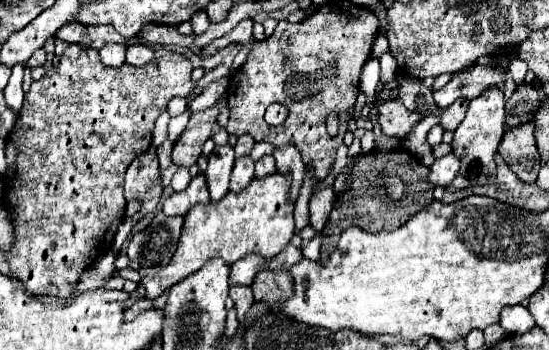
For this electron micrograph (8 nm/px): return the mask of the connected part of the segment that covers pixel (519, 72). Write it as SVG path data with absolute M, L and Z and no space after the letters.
M517 57L511 59L511 63L509 63L509 73L513 75L515 83L521 85L521 83L523 83L523 77L525 77L525 73L527 73L527 63L521 61L521 59L517 59Z

